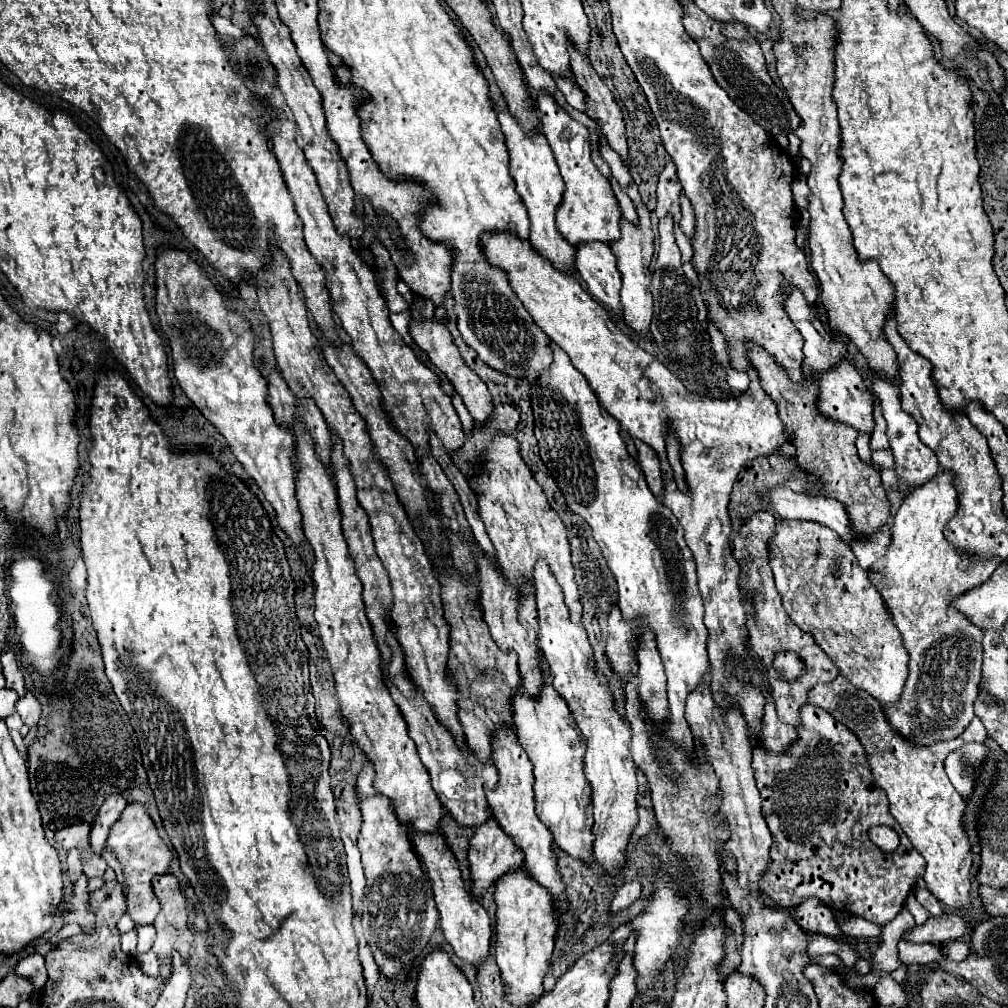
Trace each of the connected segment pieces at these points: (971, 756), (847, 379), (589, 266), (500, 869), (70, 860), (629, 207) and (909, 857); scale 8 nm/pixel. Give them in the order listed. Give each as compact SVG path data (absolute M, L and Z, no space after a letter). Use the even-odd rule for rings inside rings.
M983 743L963 745L963 749L955 749L945 759L945 773L953 787L963 795L969 797L975 783L975 769L987 755L987 747Z
M839 361L833 363L831 369L827 369L821 375L821 393L819 393L819 411L825 417L833 417L833 421L839 423L849 423L853 425L857 431L873 431L873 397L867 391L863 377L859 375L859 371L855 369L855 365L851 365L851 361Z
M601 241L579 243L575 249L575 267L587 283L589 293L605 303L615 315L621 315L621 275L615 267L615 255L609 245Z
M495 817L479 825L473 839L469 841L473 895L477 897L483 893L509 869L519 869L523 859L523 849L513 841L511 835L503 833Z
M71 849L67 853L67 873L69 873L69 879L75 883L79 879L79 875L83 873L81 869L81 853L77 849Z
M613 187L613 191L615 191L615 197L617 197L619 207L621 207L621 211L623 211L623 217L627 217L629 221L637 221L637 213L635 213L633 201L623 193L621 187Z
M811 703L799 709L797 739L783 753L767 751L763 747L753 749L753 771L757 789L761 793L761 813L773 835L769 849L771 865L759 881L761 893L773 903L787 907L799 905L801 897L813 895L835 911L859 915L877 925L887 925L903 909L909 891L915 887L919 875L925 873L923 857L913 851L911 841L903 833L901 825L889 813L889 801L883 789L873 783L865 749L859 739L841 723L837 723L825 709ZM873 825L889 825L899 833L901 845L893 853L879 851L867 837L867 829Z

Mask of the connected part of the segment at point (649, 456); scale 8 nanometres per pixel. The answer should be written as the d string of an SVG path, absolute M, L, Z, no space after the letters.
M633 439L633 441L635 441L635 447L637 447L637 453L639 453L639 465L643 469L647 485L657 497L661 497L663 495L663 477L661 477L659 455L651 445L643 443L641 439Z

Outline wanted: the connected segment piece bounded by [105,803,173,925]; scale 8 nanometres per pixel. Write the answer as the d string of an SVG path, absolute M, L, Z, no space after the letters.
M141 803L127 805L125 811L121 813L121 819L111 827L111 833L109 833L109 839L107 839L105 845L117 853L119 863L123 867L125 881L127 881L127 887L129 887L129 895L127 895L127 913L129 913L129 917L137 925L153 923L153 919L157 917L161 905L159 905L159 899L153 893L151 879L157 873L167 873L169 871L169 863L173 861L173 853L163 843L163 839L159 837L157 827L151 821L149 811Z

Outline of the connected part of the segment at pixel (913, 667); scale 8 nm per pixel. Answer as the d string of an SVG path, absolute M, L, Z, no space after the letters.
M941 471L937 477L931 477L927 485L913 487L911 493L903 499L895 519L893 519L893 541L891 551L885 553L883 561L877 561L869 571L869 581L883 595L893 623L903 635L903 645L909 651L909 679L903 691L899 705L885 707L887 719L891 725L909 741L917 745L931 745L935 741L945 741L957 737L965 725L975 717L973 701L977 699L977 685L981 673L981 639L983 631L975 629L957 609L949 607L949 601L959 593L965 593L991 577L991 573L1001 565L1001 557L991 557L989 561L979 561L973 553L961 551L945 537L943 529L949 519L955 517L959 509L959 493L955 489L955 475L951 471Z

